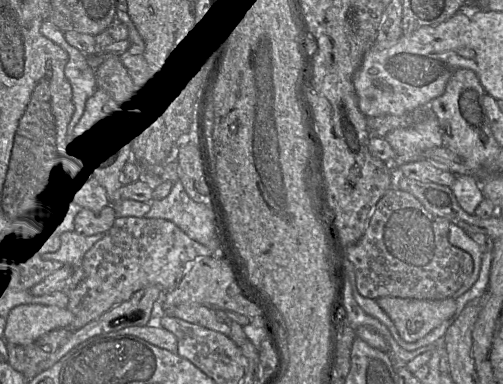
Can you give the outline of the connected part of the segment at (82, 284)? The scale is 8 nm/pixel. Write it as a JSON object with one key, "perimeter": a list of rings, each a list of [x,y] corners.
{"perimeter":[[[117,217],[105,236],[82,259],[84,276],[68,294],[67,309],[73,313],[74,320],[64,328],[83,327],[144,287],[156,285],[163,293],[169,292],[198,257],[210,255],[213,255],[210,248],[191,239],[169,220]]]}

